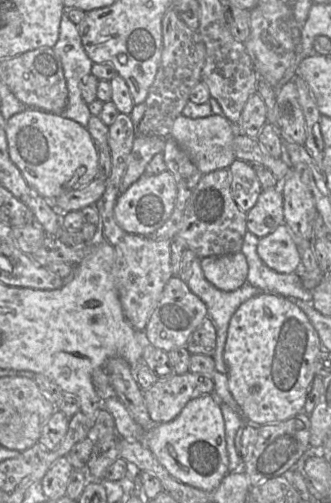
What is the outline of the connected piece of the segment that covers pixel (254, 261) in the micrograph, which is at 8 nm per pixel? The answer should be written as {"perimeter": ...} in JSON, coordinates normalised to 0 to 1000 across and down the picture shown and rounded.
{"perimeter":[[[743,461],[728,495],[749,525],[746,563],[798,583],[840,584],[876,596],[943,598],[943,579],[927,577],[900,543],[843,545],[810,533],[776,505],[782,473]]]}

